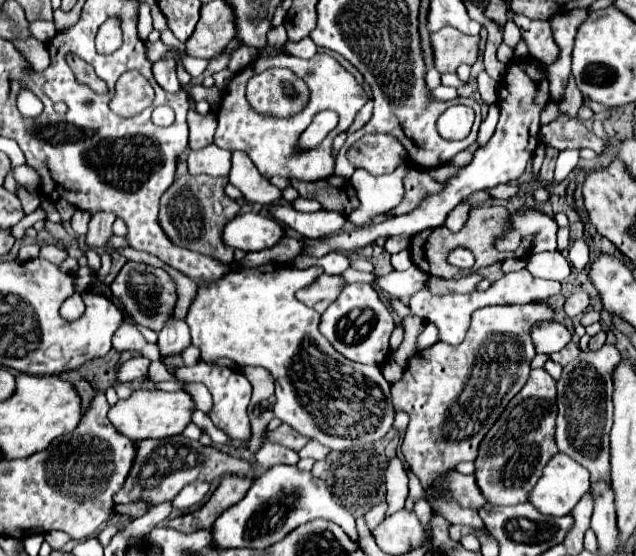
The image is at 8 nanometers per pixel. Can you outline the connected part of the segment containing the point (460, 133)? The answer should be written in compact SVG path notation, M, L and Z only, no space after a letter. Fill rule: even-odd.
M453 105L439 117L439 123L443 117L445 117L445 125L443 125L441 135L445 139L465 139L473 127L475 111L473 107L467 107L467 105ZM449 115L459 115L459 117L449 117Z

